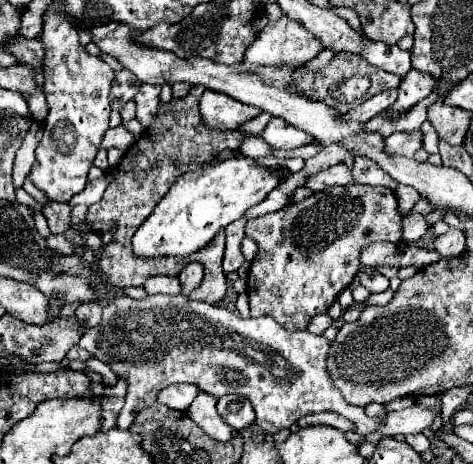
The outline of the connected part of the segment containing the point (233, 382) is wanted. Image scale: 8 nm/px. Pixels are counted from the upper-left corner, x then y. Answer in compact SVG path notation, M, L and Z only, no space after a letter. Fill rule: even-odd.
M114 295L104 305L104 315L100 325L88 329L80 343L82 349L94 353L96 359L110 365L116 375L140 375L140 381L150 381L150 393L140 383L128 383L126 391L126 405L118 417L120 429L130 429L136 419L136 413L142 407L150 407L156 403L158 391L174 383L192 383L200 391L220 399L228 393L238 393L252 401L256 415L255 423L266 433L274 435L280 429L292 427L300 417L322 413L322 411L336 411L348 417L360 435L374 433L380 425L384 415L368 417L362 407L350 405L342 399L342 393L334 387L330 373L326 371L326 357L330 351L330 343L322 335L312 335L308 331L288 331L278 325L272 317L258 317L258 319L242 319L226 307L210 305L202 301L194 301L184 295L150 295L146 299L130 299L126 295Z

